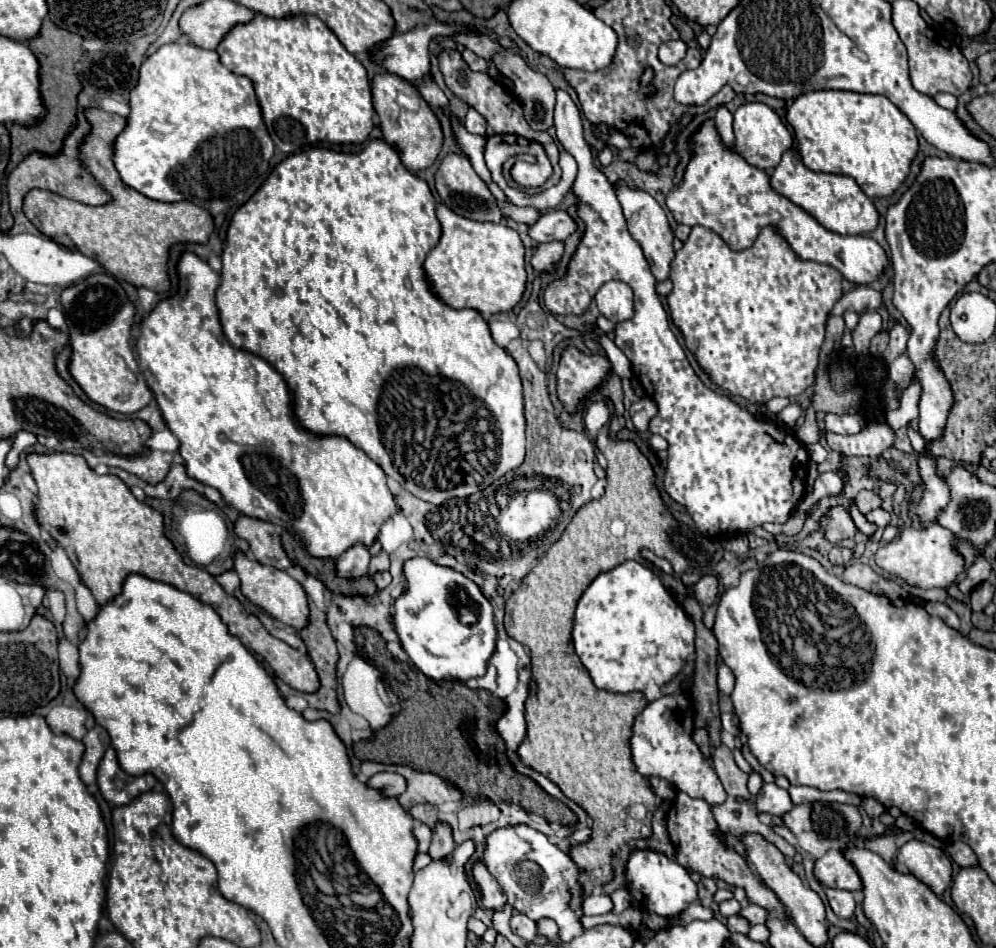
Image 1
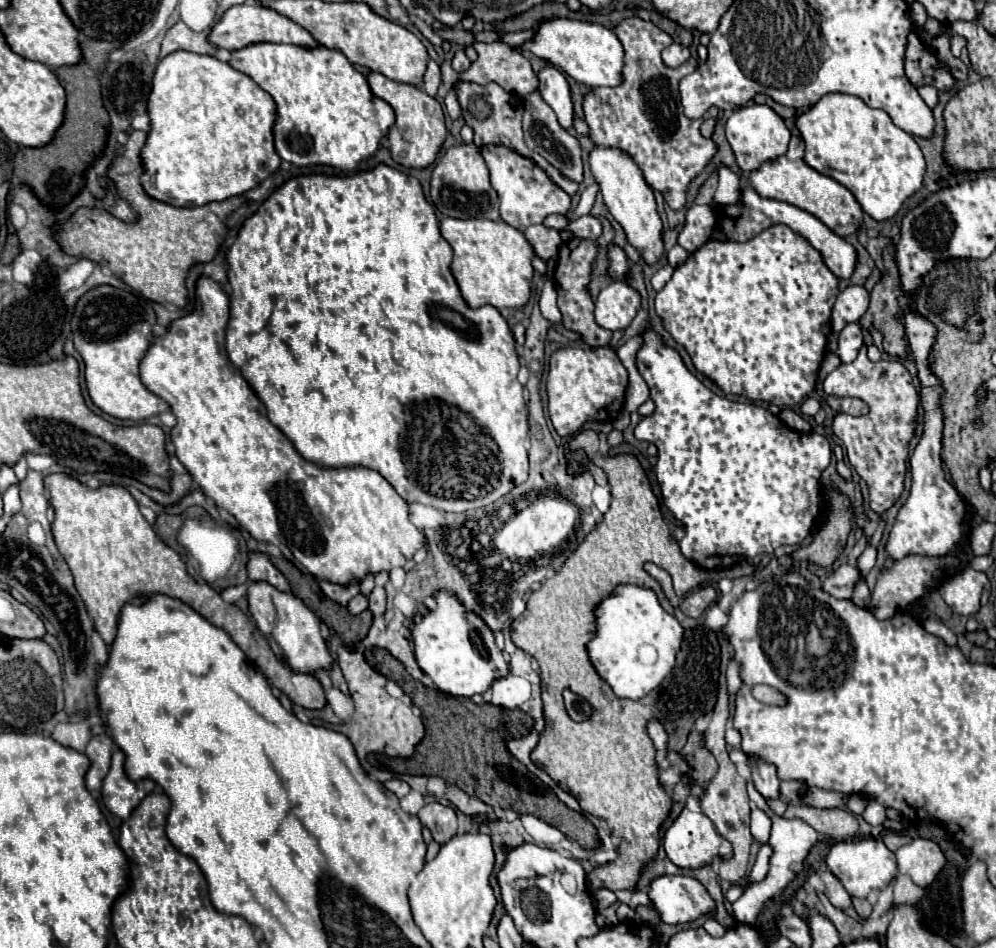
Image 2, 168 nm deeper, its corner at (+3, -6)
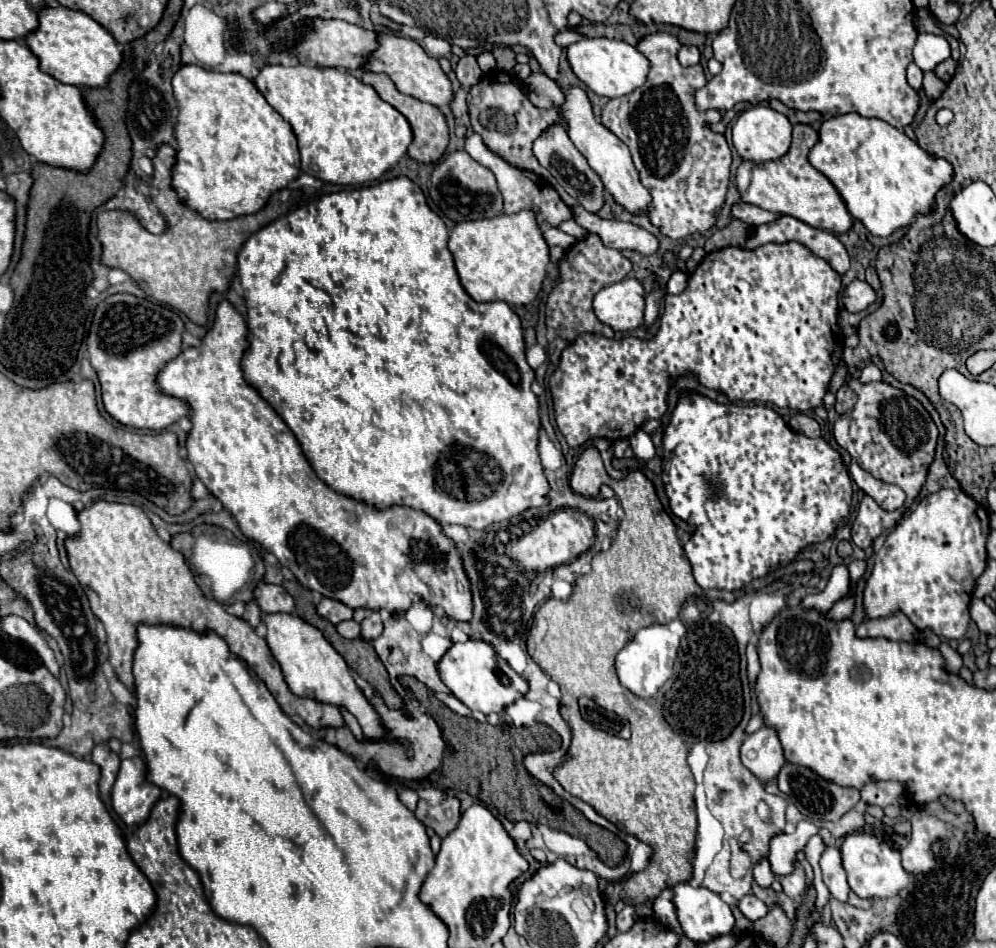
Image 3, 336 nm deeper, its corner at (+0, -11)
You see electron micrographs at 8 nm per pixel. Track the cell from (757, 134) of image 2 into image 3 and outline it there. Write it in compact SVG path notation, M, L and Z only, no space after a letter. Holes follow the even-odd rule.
M757 105L747 111L743 111L735 125L733 125L733 147L745 161L753 163L765 163L765 161L775 161L781 159L791 145L791 129L793 125L789 119L777 111L773 111L769 105Z

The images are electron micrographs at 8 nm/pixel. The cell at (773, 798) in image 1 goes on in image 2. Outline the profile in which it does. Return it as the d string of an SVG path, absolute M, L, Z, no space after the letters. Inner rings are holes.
M748 756L750 760L750 772L752 772L752 782L756 784L756 790L766 798L778 798L780 796L780 780L778 780L778 774L776 774L776 766L774 764L768 764L766 760L762 758L754 758L754 756Z

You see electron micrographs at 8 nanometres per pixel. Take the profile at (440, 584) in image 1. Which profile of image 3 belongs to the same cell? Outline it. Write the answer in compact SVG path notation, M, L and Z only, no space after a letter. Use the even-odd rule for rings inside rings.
M469 639L465 643L453 643L445 655L437 661L437 671L441 681L449 687L449 691L471 711L479 711L483 715L497 713L521 695L527 693L527 681L515 673L495 649L483 639Z

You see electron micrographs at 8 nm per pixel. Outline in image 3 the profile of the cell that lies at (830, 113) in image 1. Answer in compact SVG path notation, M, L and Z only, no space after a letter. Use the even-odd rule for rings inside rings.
M859 113L825 119L819 127L819 141L809 153L809 163L835 185L847 205L847 211L877 237L889 237L899 227L911 225L917 213L931 211L935 193L953 179L953 169L945 159L925 153L915 141L887 121L869 119Z

